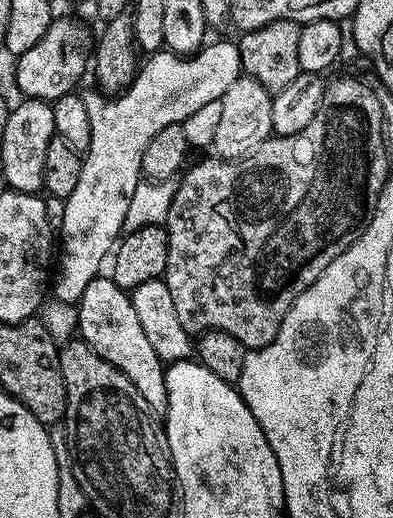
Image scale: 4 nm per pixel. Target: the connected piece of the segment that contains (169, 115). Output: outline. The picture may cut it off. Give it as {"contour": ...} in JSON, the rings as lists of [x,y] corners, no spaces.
{"contour":[[[216,38],[211,42],[205,43],[199,51],[195,51],[192,55],[185,58],[183,55],[177,55],[176,53],[169,50],[161,50],[158,52],[151,53],[147,57],[148,60],[139,65],[138,71],[134,79],[132,79],[132,85],[129,88],[124,89],[123,92],[119,93],[115,98],[109,98],[105,93],[99,90],[93,90],[93,92],[85,91],[83,93],[84,101],[86,102],[86,111],[90,113],[90,146],[87,152],[83,153],[82,159],[84,165],[82,166],[82,175],[79,176],[78,182],[74,185],[74,191],[70,193],[68,199],[64,201],[65,204],[65,218],[62,221],[60,228],[58,229],[59,236],[58,240],[64,243],[64,249],[59,249],[58,260],[60,256],[60,273],[55,273],[54,279],[50,284],[50,292],[57,301],[62,303],[77,305],[80,303],[83,292],[86,290],[86,286],[90,286],[90,282],[94,282],[97,276],[101,275],[102,268],[100,263],[104,259],[109,259],[110,253],[115,249],[118,241],[121,239],[122,233],[124,232],[124,219],[126,218],[126,209],[130,207],[130,198],[134,198],[134,190],[140,185],[142,179],[142,154],[146,154],[146,145],[150,143],[150,138],[154,138],[154,134],[158,134],[161,130],[166,130],[166,126],[171,124],[183,124],[184,121],[191,118],[192,114],[197,113],[198,110],[202,109],[202,106],[209,105],[210,102],[215,100],[221,100],[226,94],[226,90],[230,90],[230,86],[234,86],[234,82],[238,82],[238,78],[243,73],[244,67],[242,66],[242,58],[240,57],[240,45],[235,39],[232,38]]]}

